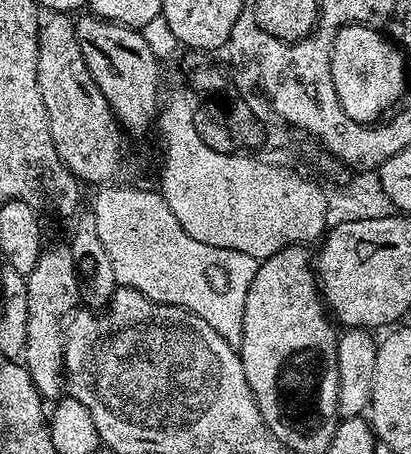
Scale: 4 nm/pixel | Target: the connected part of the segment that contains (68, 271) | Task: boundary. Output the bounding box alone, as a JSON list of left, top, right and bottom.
[23,246,79,399]

